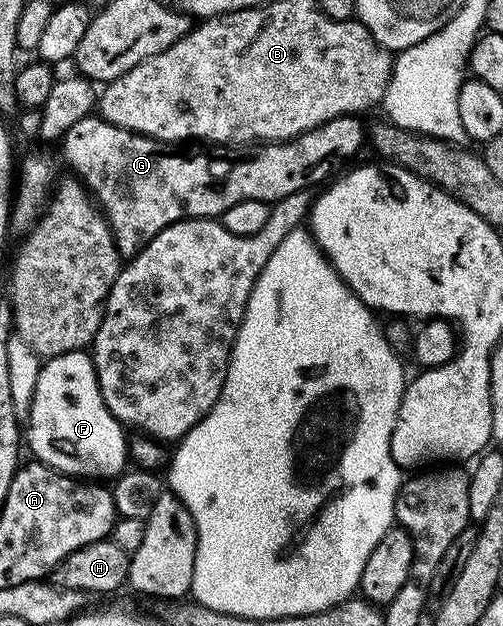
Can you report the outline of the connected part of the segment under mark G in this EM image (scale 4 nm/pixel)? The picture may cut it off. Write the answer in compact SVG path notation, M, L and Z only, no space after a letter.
M90 115L79 119L75 127L68 129L59 138L59 146L61 145L66 163L74 169L70 170L80 178L94 202L105 214L109 230L113 232L117 252L122 258L132 259L140 249L147 247L147 243L151 243L151 239L155 239L155 235L159 235L159 231L171 227L176 221L217 219L240 201L282 201L287 195L295 195L295 191L311 189L328 182L338 172L336 169L348 157L355 156L361 145L363 149L366 144L367 129L363 121L361 125L361 120L357 115L336 117L298 137L292 137L289 141L246 143L238 147L216 143L157 141L154 137L115 127L99 115Z

